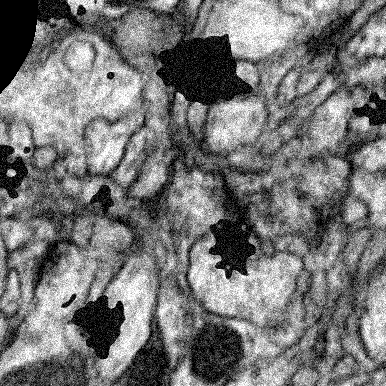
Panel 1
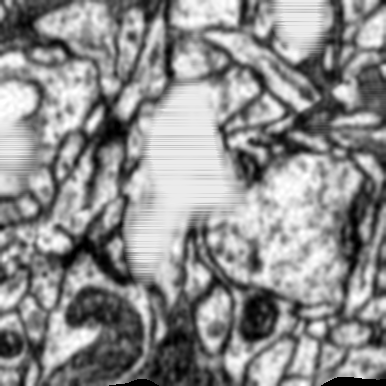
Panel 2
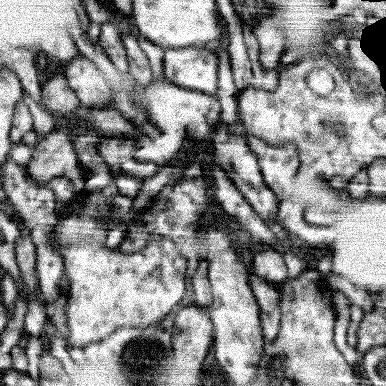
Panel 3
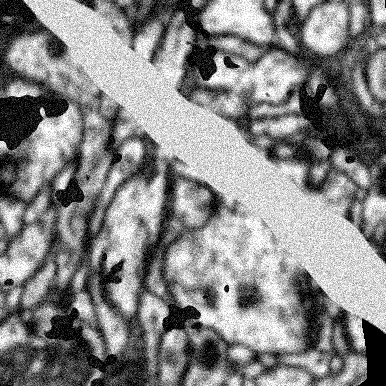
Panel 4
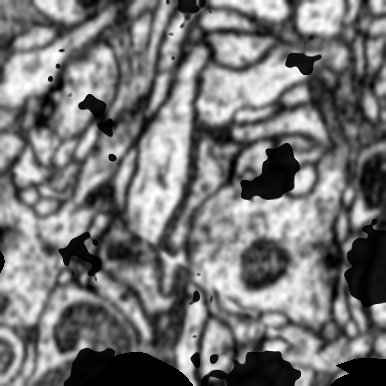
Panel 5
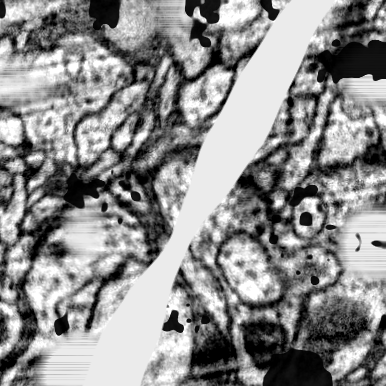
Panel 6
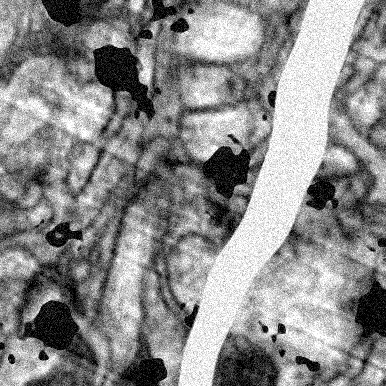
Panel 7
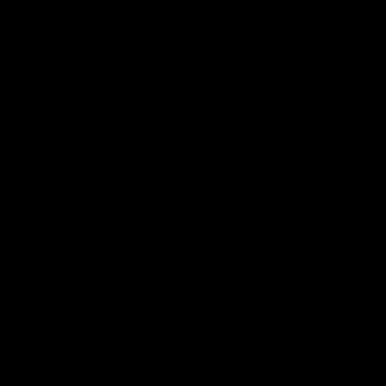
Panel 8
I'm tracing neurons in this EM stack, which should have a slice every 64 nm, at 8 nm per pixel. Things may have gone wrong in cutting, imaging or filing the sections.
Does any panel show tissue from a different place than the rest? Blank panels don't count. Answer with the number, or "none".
none

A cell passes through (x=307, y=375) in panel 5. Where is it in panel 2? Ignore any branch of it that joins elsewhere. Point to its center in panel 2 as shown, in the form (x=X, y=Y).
(x=306, y=360)

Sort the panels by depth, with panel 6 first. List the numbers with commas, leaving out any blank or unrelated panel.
6, 1, 3, 7, 2, 4, 5

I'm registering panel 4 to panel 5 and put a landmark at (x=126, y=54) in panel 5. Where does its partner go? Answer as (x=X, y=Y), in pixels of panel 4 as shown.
(x=96, y=115)

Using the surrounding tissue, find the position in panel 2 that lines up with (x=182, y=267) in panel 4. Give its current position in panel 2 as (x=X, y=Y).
(x=227, y=233)

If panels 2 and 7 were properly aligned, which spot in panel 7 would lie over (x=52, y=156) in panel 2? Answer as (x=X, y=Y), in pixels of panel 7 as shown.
(x=67, y=168)

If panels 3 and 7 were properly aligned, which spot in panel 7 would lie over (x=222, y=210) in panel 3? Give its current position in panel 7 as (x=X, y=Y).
(x=129, y=205)

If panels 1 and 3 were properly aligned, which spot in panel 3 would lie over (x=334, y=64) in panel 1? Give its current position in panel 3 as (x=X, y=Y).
(x=101, y=41)

